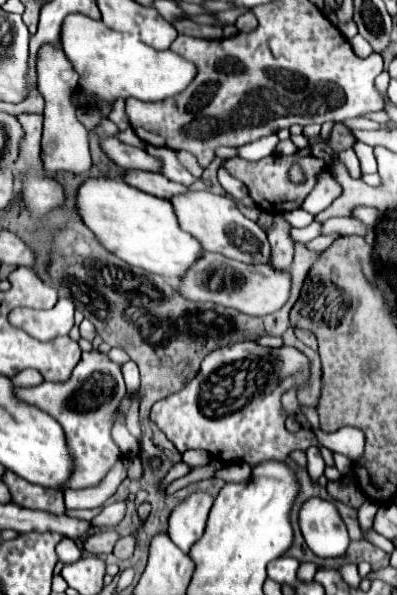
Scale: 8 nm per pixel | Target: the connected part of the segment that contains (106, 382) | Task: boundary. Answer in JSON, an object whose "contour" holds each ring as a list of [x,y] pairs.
{"contour":[[[98,350],[82,352],[82,358],[74,368],[72,378],[64,384],[42,382],[34,388],[16,388],[16,396],[20,400],[48,412],[64,428],[68,450],[74,450],[74,472],[72,478],[64,482],[66,490],[96,486],[120,458],[120,450],[114,444],[110,430],[114,422],[112,414],[116,412],[124,394],[126,386],[122,378],[122,366],[112,362],[106,354]]]}

